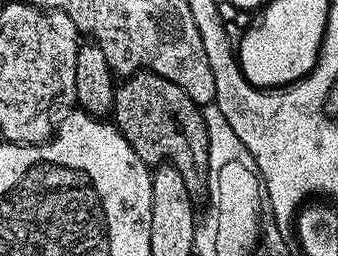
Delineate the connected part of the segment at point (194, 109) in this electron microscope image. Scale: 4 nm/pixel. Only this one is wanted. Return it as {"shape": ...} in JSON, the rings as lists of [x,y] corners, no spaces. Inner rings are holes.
{"shape":[[[139,71],[121,79],[115,85],[115,96],[113,98],[113,106],[110,111],[111,119],[120,116],[120,121],[115,123],[118,131],[121,128],[146,128],[140,130],[140,146],[136,146],[134,151],[143,160],[144,164],[149,168],[157,167],[163,163],[173,164],[173,166],[182,174],[182,178],[186,179],[186,186],[194,196],[200,196],[209,185],[208,179],[208,135],[206,134],[206,126],[204,115],[198,105],[191,98],[184,100],[186,94],[182,90],[182,86],[172,88],[172,81],[164,77],[160,77],[158,73]],[[164,112],[172,112],[172,124],[156,124],[152,122],[152,118],[160,118]]]}

